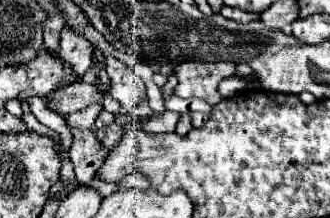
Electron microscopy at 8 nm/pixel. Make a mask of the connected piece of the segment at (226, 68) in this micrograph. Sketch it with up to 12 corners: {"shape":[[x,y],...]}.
{"shape":[[185,61],[173,69],[177,97],[209,105],[235,73],[231,61]]}

